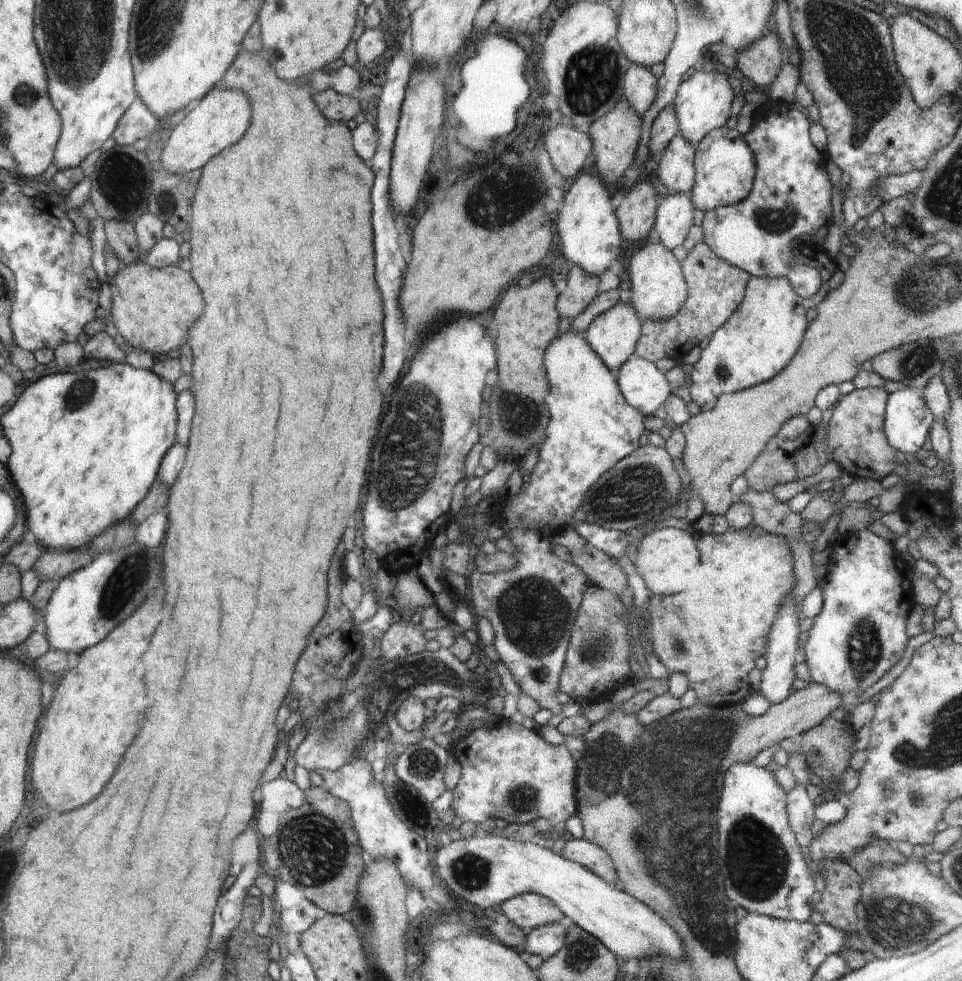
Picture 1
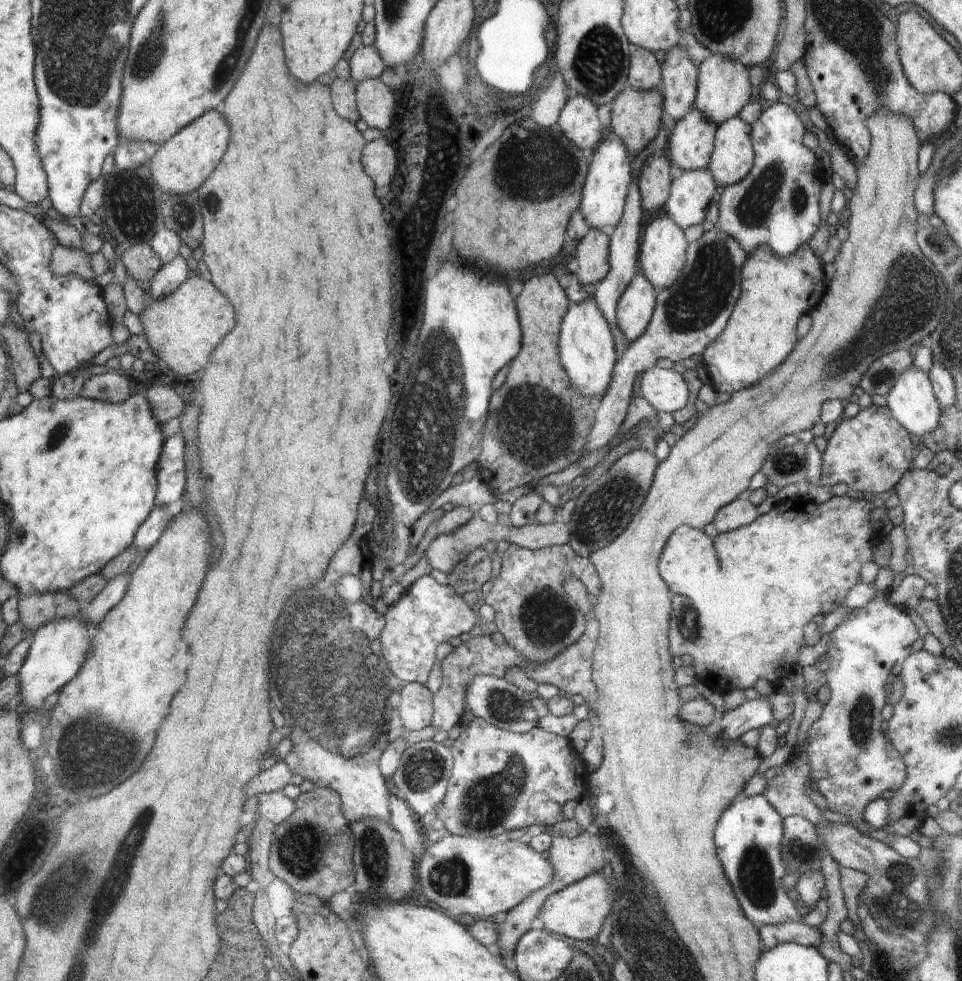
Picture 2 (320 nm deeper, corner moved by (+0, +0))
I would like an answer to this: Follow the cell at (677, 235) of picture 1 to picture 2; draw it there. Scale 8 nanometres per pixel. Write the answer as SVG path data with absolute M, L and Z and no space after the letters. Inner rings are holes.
M708 167L682 171L672 181L671 197L664 214L675 219L676 224L684 229L701 223L717 185Z

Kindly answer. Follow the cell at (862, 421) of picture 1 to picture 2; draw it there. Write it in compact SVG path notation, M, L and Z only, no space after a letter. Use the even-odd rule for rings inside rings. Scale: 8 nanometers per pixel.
M873 404L860 410L852 419L836 422L828 439L826 450L821 454L821 475L817 484L832 488L836 483L842 483L850 490L864 492L870 499L895 488L904 473L912 467L912 452L916 451L910 433L893 417L890 409Z

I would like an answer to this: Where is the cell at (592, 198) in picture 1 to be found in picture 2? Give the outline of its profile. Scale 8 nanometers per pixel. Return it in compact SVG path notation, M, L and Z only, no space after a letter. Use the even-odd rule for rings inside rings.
M611 133L604 142L593 151L592 161L587 168L586 182L584 183L584 206L580 206L583 217L592 227L604 231L608 226L616 226L620 222L622 210L626 210L627 194L632 184L632 168L628 158L626 143L618 135Z

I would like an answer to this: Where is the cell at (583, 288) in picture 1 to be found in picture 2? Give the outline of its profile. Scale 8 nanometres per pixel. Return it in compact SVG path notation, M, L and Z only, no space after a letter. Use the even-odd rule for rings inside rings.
M592 227L575 245L575 257L579 266L576 276L583 285L598 284L610 272L610 236L605 231Z

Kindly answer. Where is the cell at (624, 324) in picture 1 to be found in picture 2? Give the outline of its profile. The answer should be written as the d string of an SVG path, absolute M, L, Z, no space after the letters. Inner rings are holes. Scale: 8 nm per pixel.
M642 272L627 286L617 302L616 324L628 342L636 341L646 332L650 316L655 312L656 292L650 279Z

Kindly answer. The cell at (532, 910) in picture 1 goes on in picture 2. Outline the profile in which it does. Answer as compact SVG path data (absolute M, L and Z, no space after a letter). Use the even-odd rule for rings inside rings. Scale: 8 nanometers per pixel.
M602 871L589 874L582 880L551 894L542 905L537 917L542 921L542 924L544 924L544 929L552 931L553 933L564 934L564 936L576 938L576 940L592 940L592 938L596 938L596 936L600 934L600 928L602 928L602 924L606 922L606 918L608 918L608 914L610 914L611 908L614 906L615 886L613 882L614 876L610 882Z

